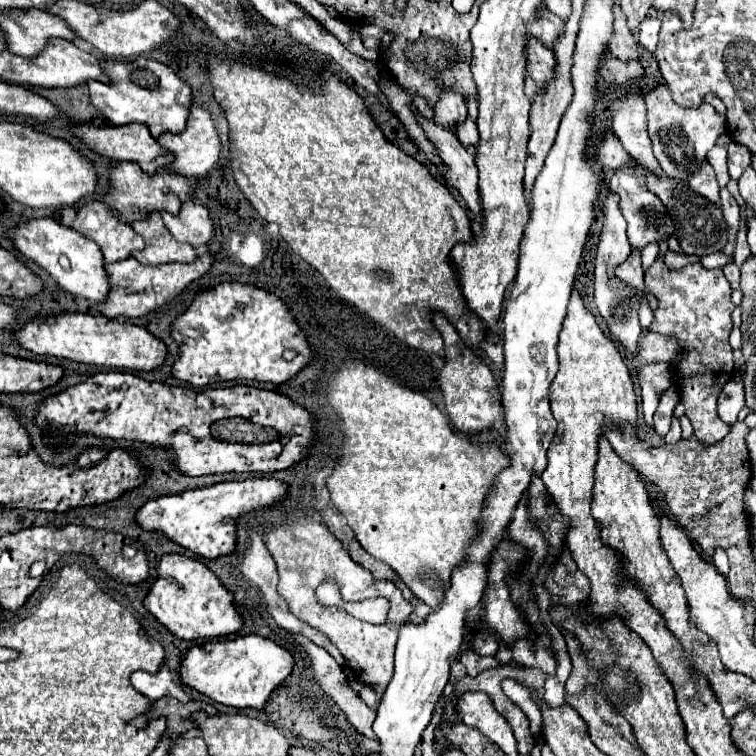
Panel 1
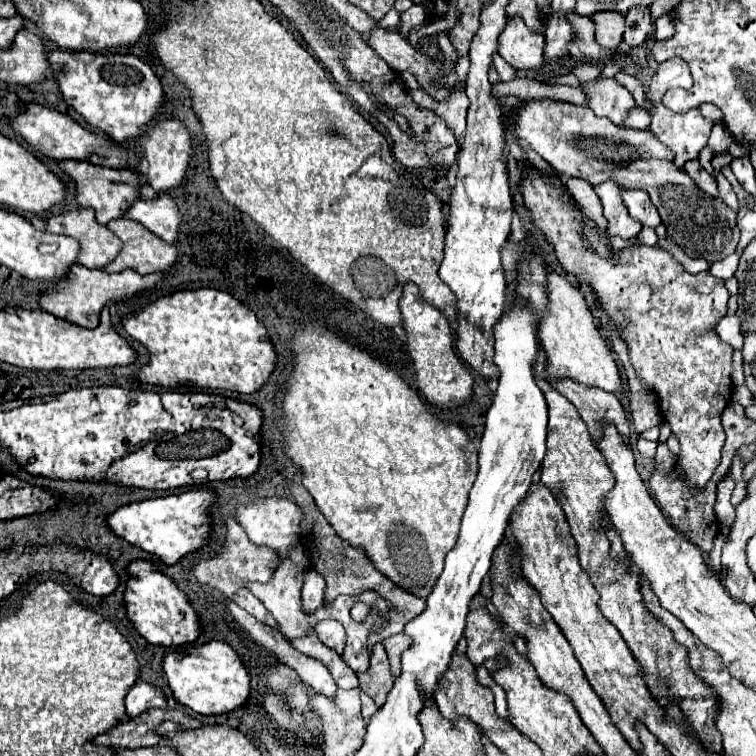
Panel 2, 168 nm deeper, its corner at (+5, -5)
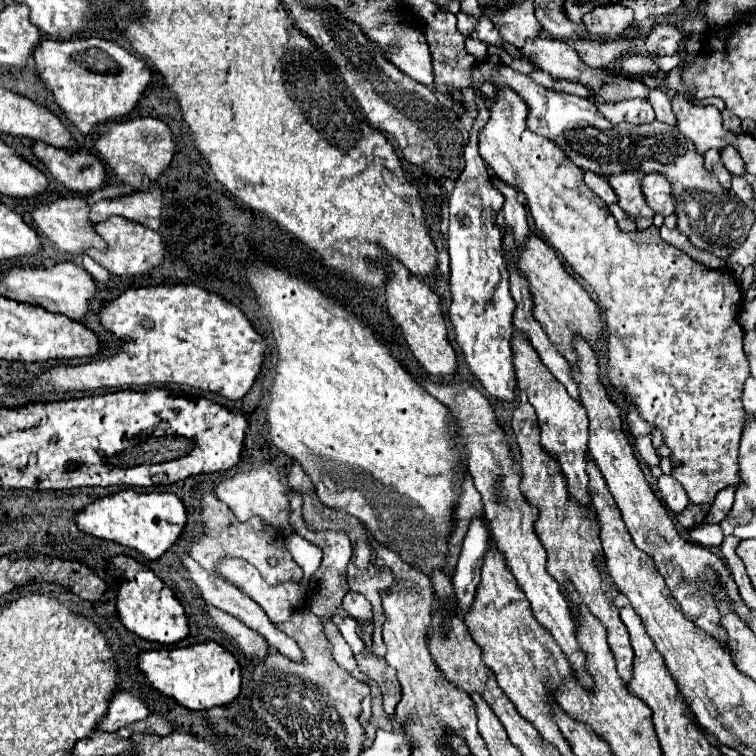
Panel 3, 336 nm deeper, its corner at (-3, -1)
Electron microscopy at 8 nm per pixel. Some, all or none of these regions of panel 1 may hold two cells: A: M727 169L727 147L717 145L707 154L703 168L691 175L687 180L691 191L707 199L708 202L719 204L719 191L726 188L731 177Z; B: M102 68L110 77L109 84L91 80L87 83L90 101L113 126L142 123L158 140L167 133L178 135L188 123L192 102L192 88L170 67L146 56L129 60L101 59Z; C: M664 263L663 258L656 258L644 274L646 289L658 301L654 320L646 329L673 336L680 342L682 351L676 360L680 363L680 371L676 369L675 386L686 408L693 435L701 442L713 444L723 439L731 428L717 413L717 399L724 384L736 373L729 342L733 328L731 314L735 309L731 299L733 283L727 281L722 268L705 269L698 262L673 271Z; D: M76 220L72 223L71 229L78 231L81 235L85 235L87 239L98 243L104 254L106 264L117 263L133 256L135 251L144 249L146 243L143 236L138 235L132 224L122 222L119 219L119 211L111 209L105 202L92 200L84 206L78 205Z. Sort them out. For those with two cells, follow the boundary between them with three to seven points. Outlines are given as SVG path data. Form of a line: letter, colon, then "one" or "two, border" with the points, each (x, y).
A: two, border (707, 160), (713, 169), (720, 190)
B: one
C: one
D: one

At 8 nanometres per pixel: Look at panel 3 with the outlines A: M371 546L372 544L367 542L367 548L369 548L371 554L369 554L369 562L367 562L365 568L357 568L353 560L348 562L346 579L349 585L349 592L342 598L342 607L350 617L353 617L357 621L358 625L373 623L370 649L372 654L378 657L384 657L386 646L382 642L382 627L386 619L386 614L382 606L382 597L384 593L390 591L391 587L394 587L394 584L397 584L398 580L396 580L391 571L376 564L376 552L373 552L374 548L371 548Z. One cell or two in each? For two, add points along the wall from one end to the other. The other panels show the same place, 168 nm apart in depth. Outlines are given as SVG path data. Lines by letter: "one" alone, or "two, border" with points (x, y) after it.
A: two, border (349, 589), (358, 591), (371, 605), (372, 622)

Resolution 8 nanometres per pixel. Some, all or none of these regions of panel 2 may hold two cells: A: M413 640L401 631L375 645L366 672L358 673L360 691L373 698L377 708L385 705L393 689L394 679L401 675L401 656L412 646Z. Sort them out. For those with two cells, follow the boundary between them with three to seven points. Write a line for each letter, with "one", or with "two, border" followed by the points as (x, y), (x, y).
A: two, border (379, 643), (383, 646), (390, 674), (394, 678)

